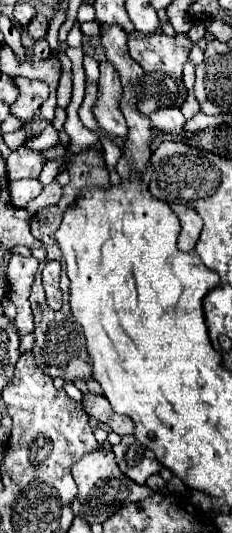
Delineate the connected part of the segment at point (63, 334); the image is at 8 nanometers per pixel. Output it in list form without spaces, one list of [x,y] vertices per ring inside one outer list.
[[[39,273],[35,274],[34,282],[31,286],[31,308],[33,308],[33,316],[35,316],[35,344],[33,344],[33,356],[39,364],[39,368],[43,368],[43,372],[51,378],[63,378],[65,382],[75,382],[75,380],[89,380],[91,378],[91,356],[87,352],[85,346],[85,336],[83,330],[79,328],[79,324],[69,324],[71,320],[71,310],[67,304],[67,290],[63,292],[65,296],[65,304],[59,312],[51,310],[45,302],[45,294],[43,294],[42,280],[39,280]]]

